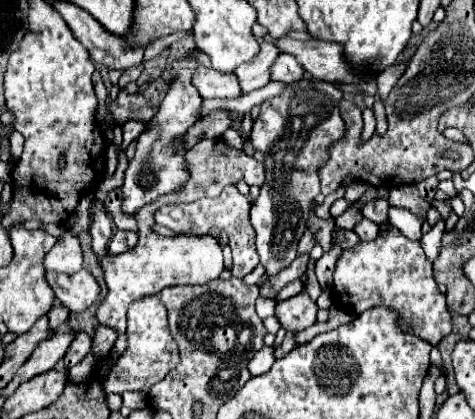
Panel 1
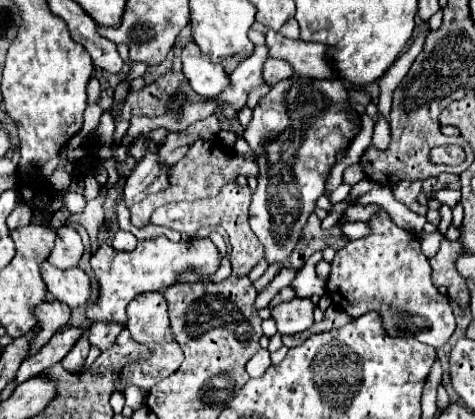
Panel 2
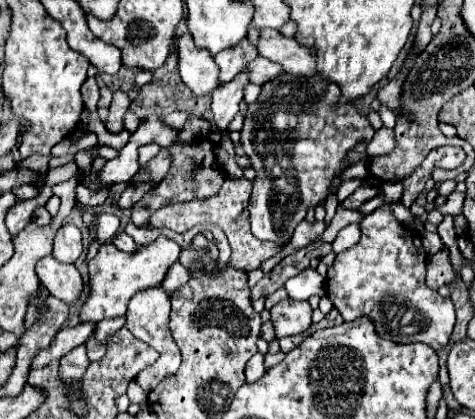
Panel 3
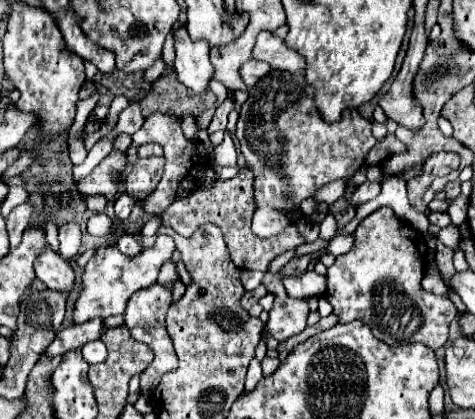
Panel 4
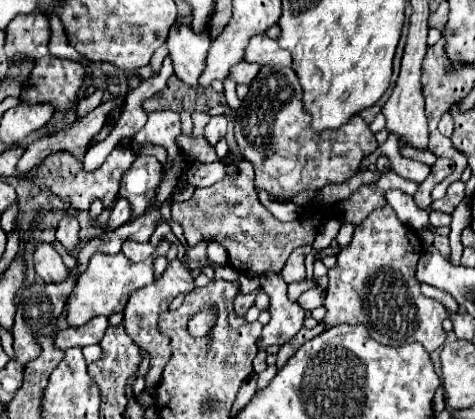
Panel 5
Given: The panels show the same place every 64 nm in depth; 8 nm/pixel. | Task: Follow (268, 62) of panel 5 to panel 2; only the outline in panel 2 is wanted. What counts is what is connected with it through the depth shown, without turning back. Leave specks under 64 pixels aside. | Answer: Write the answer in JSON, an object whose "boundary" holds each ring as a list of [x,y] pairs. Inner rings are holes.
{"boundary":[[[266,32],[266,48],[270,58],[288,60],[294,72],[306,78],[334,78],[332,64],[326,58],[326,46],[316,42],[302,42],[284,38],[278,32]]]}

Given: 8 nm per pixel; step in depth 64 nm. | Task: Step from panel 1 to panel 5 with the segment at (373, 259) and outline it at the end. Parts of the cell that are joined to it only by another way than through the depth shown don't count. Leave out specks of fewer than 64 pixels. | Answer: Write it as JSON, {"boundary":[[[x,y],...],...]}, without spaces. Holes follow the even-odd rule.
{"boundary":[[[384,206],[376,212],[372,212],[356,230],[352,236],[352,242],[338,254],[338,264],[328,270],[328,288],[326,288],[326,316],[320,320],[324,328],[332,328],[338,324],[364,324],[370,332],[370,336],[386,346],[404,346],[410,342],[418,342],[424,346],[426,352],[434,352],[438,346],[444,344],[446,332],[442,328],[442,322],[450,316],[448,310],[436,302],[426,298],[420,292],[420,282],[416,280],[416,262],[422,254],[422,240],[420,236],[402,224],[392,210],[392,206]]]}

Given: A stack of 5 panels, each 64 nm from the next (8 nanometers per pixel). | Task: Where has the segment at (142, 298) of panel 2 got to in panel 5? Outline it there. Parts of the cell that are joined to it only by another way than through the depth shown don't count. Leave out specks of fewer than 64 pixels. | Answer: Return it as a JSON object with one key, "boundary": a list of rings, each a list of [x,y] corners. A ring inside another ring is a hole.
{"boundary":[[[176,258],[172,262],[168,262],[164,274],[160,278],[156,278],[150,286],[144,286],[136,292],[132,292],[126,308],[124,308],[124,328],[128,332],[128,336],[142,348],[146,348],[148,352],[154,352],[152,358],[150,358],[150,372],[146,374],[146,390],[154,390],[160,382],[160,376],[162,376],[162,370],[166,366],[166,362],[170,360],[170,344],[168,344],[168,338],[162,336],[158,332],[158,316],[168,310],[168,304],[178,296],[178,294],[188,294],[196,290],[196,284],[194,284],[194,276],[190,274],[188,266],[184,264],[182,258]]]}

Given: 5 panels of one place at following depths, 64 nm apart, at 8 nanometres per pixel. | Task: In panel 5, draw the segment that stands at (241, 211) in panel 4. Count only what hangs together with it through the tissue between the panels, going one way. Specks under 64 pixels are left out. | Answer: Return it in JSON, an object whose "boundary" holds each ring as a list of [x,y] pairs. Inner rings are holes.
{"boundary":[[[240,160],[236,164],[234,174],[226,174],[220,182],[198,188],[188,202],[172,204],[172,220],[180,222],[184,228],[184,236],[190,246],[196,246],[202,240],[214,240],[228,250],[228,258],[234,264],[234,270],[248,270],[256,274],[268,272],[282,272],[290,252],[298,246],[312,244],[316,238],[324,216],[330,216],[334,210],[328,212],[312,212],[302,210],[302,214],[292,222],[276,220],[258,200],[254,190],[254,170],[248,160]]]}

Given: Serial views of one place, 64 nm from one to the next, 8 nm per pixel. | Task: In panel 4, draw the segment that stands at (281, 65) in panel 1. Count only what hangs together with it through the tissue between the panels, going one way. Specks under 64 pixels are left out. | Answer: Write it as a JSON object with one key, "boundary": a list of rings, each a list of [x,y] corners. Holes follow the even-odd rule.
{"boundary":[[[248,60],[248,62],[242,64],[242,68],[240,68],[240,76],[242,76],[244,84],[250,86],[250,88],[252,88],[264,74],[268,74],[268,72],[270,72],[270,66],[264,64],[264,62],[260,62],[260,60]]]}

